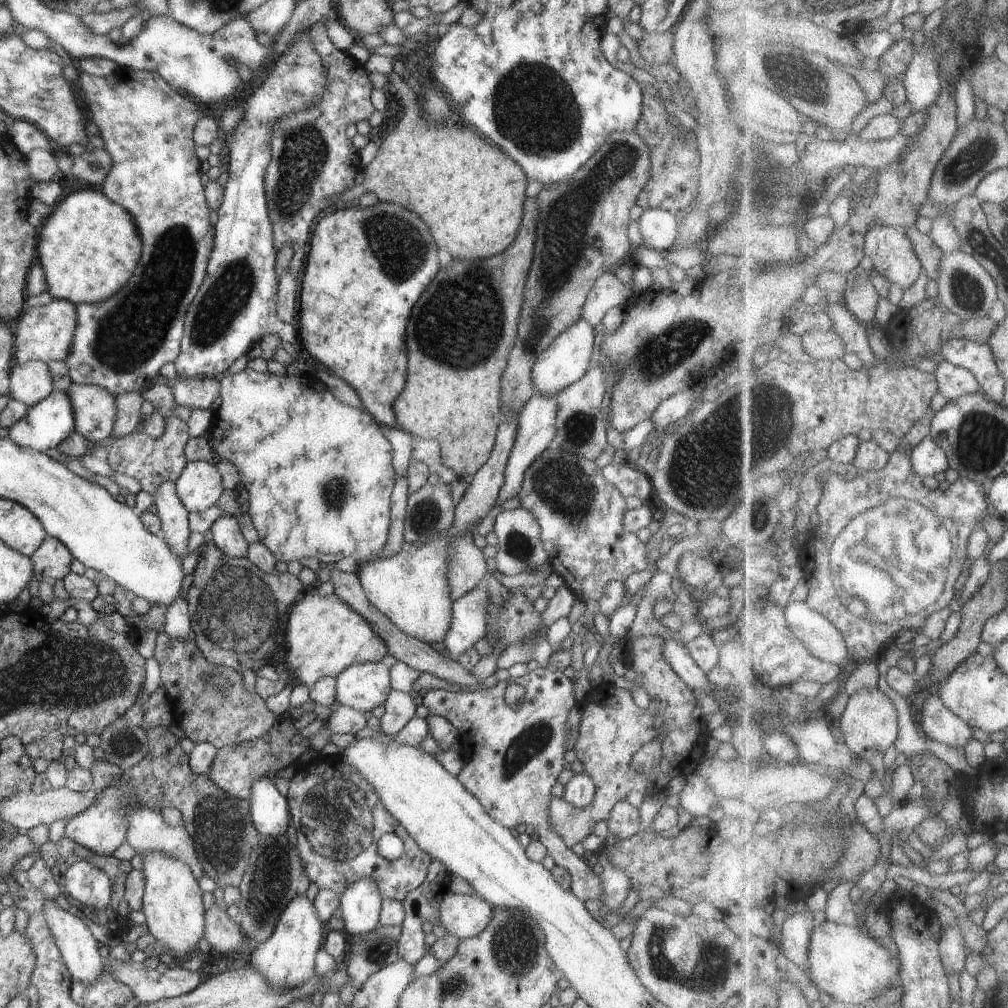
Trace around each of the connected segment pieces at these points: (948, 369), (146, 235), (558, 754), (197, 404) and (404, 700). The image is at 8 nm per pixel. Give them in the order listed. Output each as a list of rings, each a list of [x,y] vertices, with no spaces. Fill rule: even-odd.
[[[948,361],[946,364],[940,365],[936,372],[941,385],[941,394],[948,401],[982,392],[982,386],[976,373],[966,367]]]
[[[118,67],[112,74],[108,75],[92,75],[86,70],[80,71],[76,78],[80,83],[80,88],[84,92],[84,100],[88,104],[88,110],[92,114],[92,122],[94,122],[99,130],[99,135],[104,142],[104,150],[110,152],[114,164],[109,167],[110,172],[107,172],[104,180],[102,180],[101,193],[116,204],[126,208],[138,229],[140,240],[142,241],[142,252],[140,260],[136,265],[134,274],[130,276],[130,280],[123,286],[122,290],[119,290],[116,294],[113,294],[109,299],[104,302],[96,304],[82,303],[76,305],[77,312],[77,325],[72,339],[72,344],[69,348],[68,356],[65,363],[68,367],[68,374],[71,382],[78,385],[94,385],[99,386],[102,390],[110,392],[110,396],[116,398],[119,394],[127,392],[143,392],[148,390],[153,383],[160,379],[160,368],[166,364],[166,362],[172,362],[178,358],[178,352],[180,349],[180,342],[182,342],[182,336],[184,336],[184,318],[186,316],[186,310],[188,310],[189,304],[192,302],[196,292],[206,276],[206,264],[210,260],[210,250],[214,246],[214,226],[210,222],[210,208],[206,198],[204,198],[204,184],[202,184],[202,173],[200,171],[200,161],[196,156],[195,142],[192,138],[194,127],[198,120],[200,120],[200,110],[198,106],[192,100],[188,100],[186,96],[181,96],[177,90],[174,90],[162,76],[154,74],[153,72],[132,70],[128,67]]]
[[[538,667],[520,677],[510,677],[499,681],[492,688],[481,691],[458,691],[451,692],[444,689],[429,690],[422,698],[422,706],[428,708],[430,715],[441,716],[450,721],[455,730],[459,732],[458,751],[464,766],[460,771],[458,780],[462,786],[478,799],[494,820],[497,820],[504,828],[516,828],[518,824],[530,824],[534,826],[536,836],[544,844],[548,856],[551,856],[556,864],[568,871],[571,879],[571,891],[578,900],[600,900],[602,903],[602,880],[596,875],[588,864],[572,852],[566,846],[562,836],[558,836],[550,824],[550,802],[553,799],[552,786],[556,784],[558,774],[565,765],[564,754],[566,754],[566,718],[570,710],[576,706],[574,696],[574,679],[566,677],[561,672],[552,672],[544,667]],[[510,684],[519,684],[525,689],[524,700],[518,706],[510,706],[504,696],[506,688]]]
[[[192,377],[177,379],[171,383],[176,405],[190,406],[193,409],[210,409],[219,396],[219,378]]]
[[[392,689],[384,706],[380,730],[386,735],[398,734],[416,715],[417,706],[414,704],[414,696],[410,693]]]

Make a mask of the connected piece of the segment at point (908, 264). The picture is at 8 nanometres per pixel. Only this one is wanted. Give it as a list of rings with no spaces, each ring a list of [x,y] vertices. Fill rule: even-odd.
[[[886,225],[870,230],[866,252],[874,261],[875,270],[904,290],[914,286],[926,273],[914,241],[899,228]]]

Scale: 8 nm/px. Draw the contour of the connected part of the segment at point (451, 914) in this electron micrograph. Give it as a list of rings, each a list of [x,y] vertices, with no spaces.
[[[447,891],[439,902],[438,925],[460,940],[476,936],[490,924],[493,904],[476,895]]]

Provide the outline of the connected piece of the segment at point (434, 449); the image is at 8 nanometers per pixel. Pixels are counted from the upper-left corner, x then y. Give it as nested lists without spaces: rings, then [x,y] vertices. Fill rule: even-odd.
[[[416,440],[410,458],[412,458],[410,462],[424,462],[424,464],[428,466],[430,474],[436,473],[442,482],[450,483],[458,479],[454,470],[450,470],[450,468],[446,468],[446,466],[442,464],[440,443],[437,440]]]

